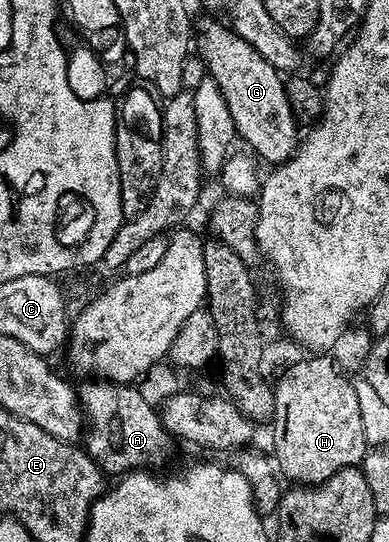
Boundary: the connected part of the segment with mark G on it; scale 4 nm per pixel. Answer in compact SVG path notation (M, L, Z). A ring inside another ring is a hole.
M213 17L205 18L209 19L195 27L195 51L205 62L208 78L219 85L227 109L231 109L237 139L245 142L258 160L266 159L269 165L286 163L297 150L299 124L293 115L293 106L287 101L282 72L267 65L267 61L263 61L243 37L236 35L232 27L224 22L216 23Z

